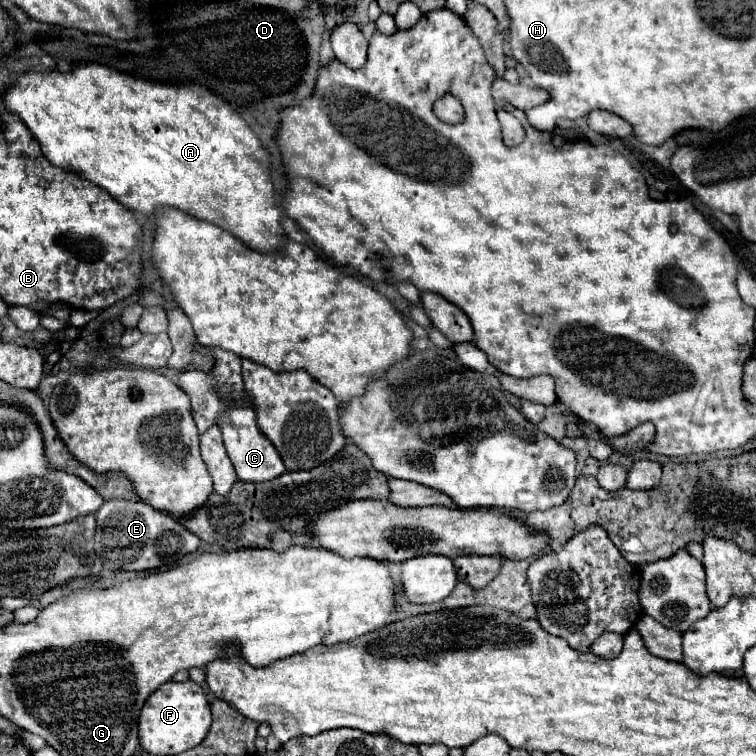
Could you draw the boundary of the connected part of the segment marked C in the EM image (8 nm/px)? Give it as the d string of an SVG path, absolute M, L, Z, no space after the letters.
M232 408L232 412L228 412L228 416L224 416L218 426L222 430L228 458L232 460L232 466L242 482L268 482L286 472L276 448L260 434L256 426L256 412L252 408Z

